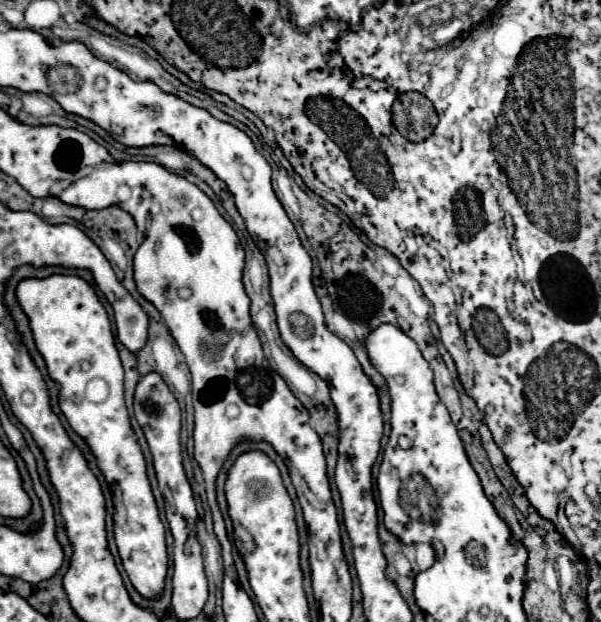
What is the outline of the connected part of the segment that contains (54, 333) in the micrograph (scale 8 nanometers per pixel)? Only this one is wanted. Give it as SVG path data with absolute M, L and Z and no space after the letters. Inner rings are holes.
M60 273L44 279L22 279L16 287L16 299L30 321L36 349L46 361L50 379L60 383L60 411L66 415L70 427L88 443L106 483L112 485L116 507L114 539L122 565L142 597L160 599L169 563L166 533L146 475L146 461L124 403L124 369L114 347L114 334L104 305L88 281L78 275ZM82 361L90 361L88 373L80 371ZM92 377L104 377L110 387L104 403L90 403L84 395L86 383Z

